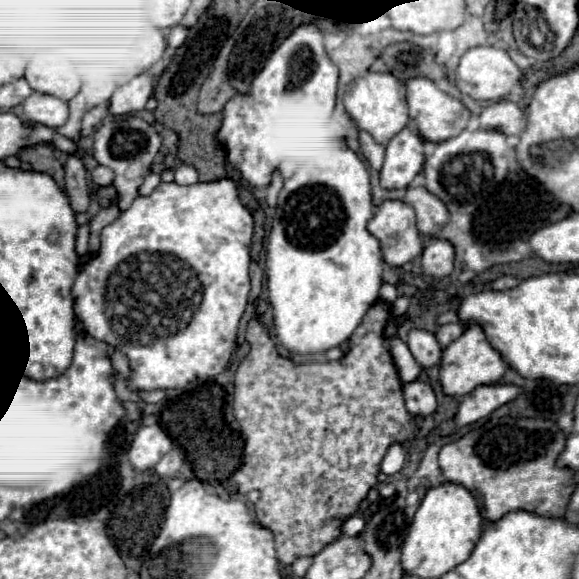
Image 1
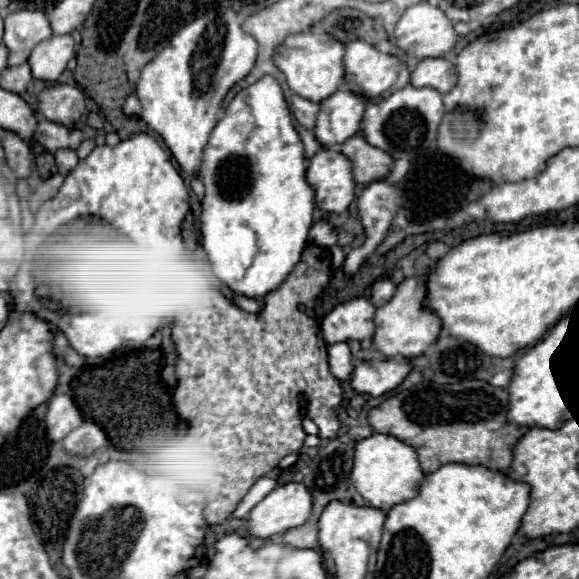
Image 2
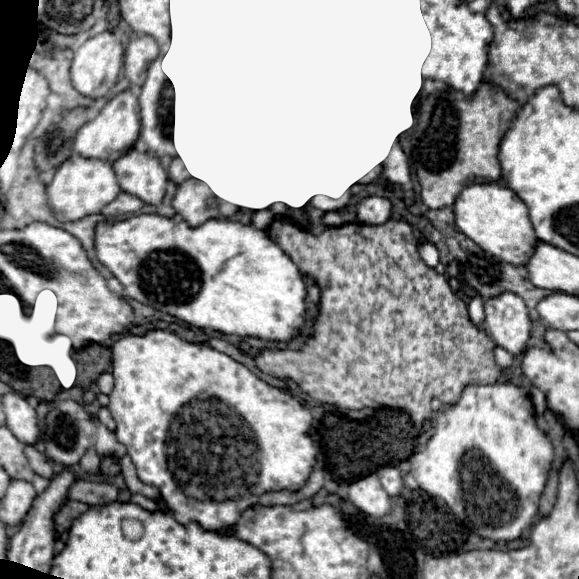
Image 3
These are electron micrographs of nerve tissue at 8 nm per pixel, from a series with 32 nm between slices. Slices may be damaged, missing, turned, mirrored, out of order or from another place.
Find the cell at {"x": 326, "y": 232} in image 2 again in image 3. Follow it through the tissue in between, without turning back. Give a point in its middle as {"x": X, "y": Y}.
{"x": 262, "y": 217}

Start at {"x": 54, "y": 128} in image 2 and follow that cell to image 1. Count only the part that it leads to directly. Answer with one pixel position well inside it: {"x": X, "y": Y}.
{"x": 103, "y": 176}

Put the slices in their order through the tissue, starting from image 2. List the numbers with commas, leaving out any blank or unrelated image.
2, 3, 1

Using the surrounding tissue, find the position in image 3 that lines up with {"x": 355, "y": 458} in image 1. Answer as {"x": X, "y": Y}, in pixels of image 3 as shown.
{"x": 418, "y": 291}

